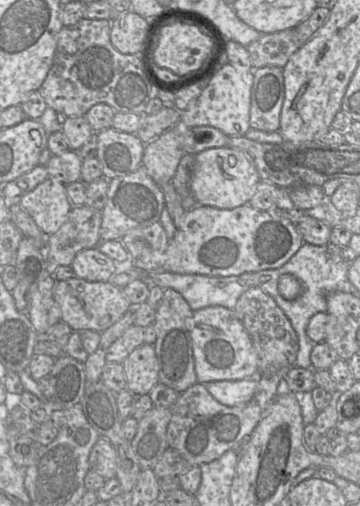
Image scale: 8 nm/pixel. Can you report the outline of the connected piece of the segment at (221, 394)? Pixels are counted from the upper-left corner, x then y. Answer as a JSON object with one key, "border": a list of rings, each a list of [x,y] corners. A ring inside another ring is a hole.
{"border":[[[257,377],[211,381],[203,385],[219,403],[228,407],[237,407],[245,405],[253,398]]]}

